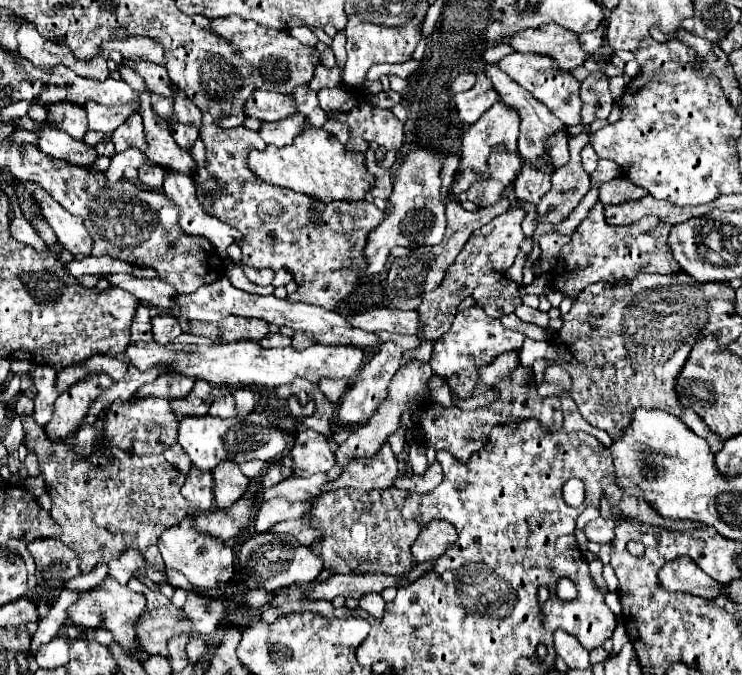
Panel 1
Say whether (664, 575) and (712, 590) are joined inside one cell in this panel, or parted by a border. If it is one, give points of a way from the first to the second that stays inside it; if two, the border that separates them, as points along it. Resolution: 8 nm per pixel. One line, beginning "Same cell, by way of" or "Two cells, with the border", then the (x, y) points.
Same cell, by way of (688, 586)

